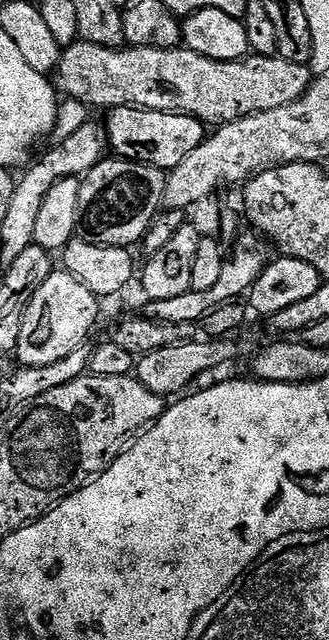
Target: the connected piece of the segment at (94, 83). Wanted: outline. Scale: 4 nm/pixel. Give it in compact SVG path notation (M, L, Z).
M80 40L73 46L66 48L59 58L59 64L53 75L53 85L55 89L66 98L76 99L79 103L83 103L88 108L101 108L101 111L108 111L113 107L137 107L145 108L147 111L157 112L173 112L175 114L193 116L195 119L201 120L206 126L220 127L226 123L232 123L238 119L249 117L253 113L265 113L265 109L281 109L281 105L293 105L293 101L303 98L313 82L313 72L305 63L298 63L297 61L285 61L273 55L256 55L252 54L250 57L239 60L219 61L205 57L197 52L193 52L186 47L178 47L171 49L145 49L144 47L105 47L99 46L93 42L85 42Z

